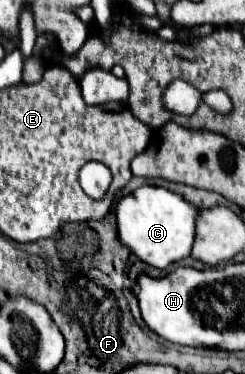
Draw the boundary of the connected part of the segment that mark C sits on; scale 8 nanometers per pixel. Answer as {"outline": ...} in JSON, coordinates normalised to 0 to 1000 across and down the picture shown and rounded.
{"outline":[[[567,500],[518,527],[494,527],[469,543],[478,580],[478,634],[502,660],[527,666],[567,698],[673,719],[714,698],[771,687],[780,655],[796,644],[796,580],[812,559],[796,559],[755,527],[698,516],[665,500]]]}

